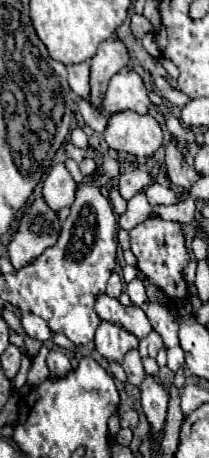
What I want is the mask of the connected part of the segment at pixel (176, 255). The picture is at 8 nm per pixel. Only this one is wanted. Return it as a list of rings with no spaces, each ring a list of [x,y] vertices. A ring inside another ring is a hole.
[[[149,217],[141,225],[131,231],[131,251],[139,261],[139,269],[149,277],[149,281],[159,287],[165,297],[169,309],[177,309],[187,301],[187,283],[183,279],[183,267],[187,265],[187,249],[181,227],[177,221],[163,221],[159,217]]]

